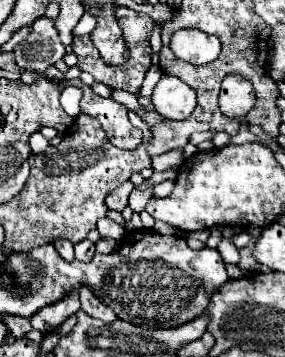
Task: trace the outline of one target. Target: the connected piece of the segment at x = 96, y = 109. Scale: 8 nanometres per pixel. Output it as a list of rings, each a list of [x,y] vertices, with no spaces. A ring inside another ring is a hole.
[[[91,93],[91,97],[81,99],[81,111],[97,117],[109,135],[109,141],[121,149],[135,149],[143,143],[143,131],[133,127],[127,117],[127,107],[117,103],[113,97],[101,97]]]

